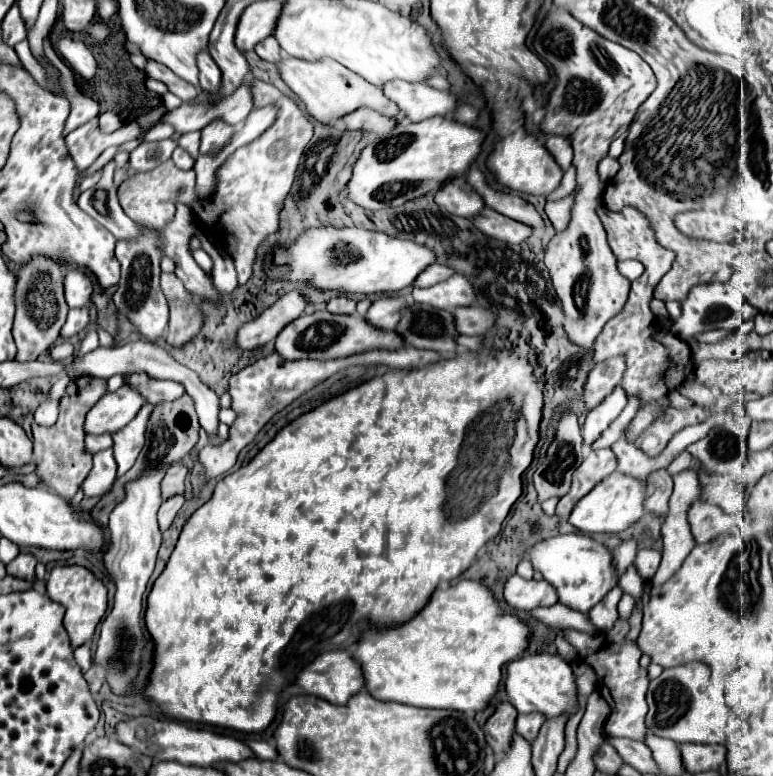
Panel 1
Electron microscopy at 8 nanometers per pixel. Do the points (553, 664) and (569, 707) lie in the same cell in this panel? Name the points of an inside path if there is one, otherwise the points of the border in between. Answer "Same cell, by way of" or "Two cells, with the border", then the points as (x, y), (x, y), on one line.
Same cell, by way of (557, 700)

